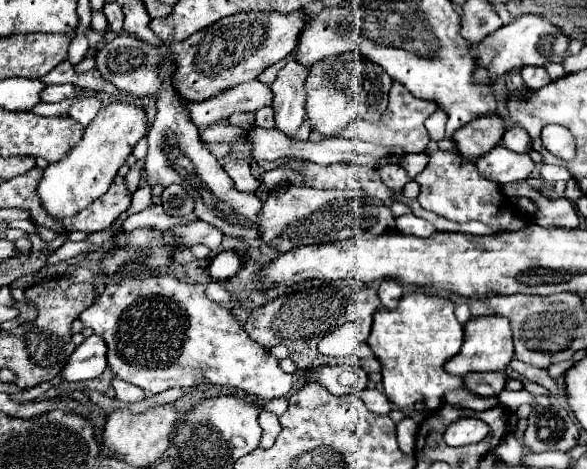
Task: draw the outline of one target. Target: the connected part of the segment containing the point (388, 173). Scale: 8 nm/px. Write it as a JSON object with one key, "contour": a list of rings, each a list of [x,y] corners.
{"contour":[[[383,165],[383,167],[379,169],[379,175],[381,175],[381,179],[385,181],[385,185],[387,185],[393,193],[401,193],[403,185],[409,181],[405,169],[399,167],[399,165]]]}

